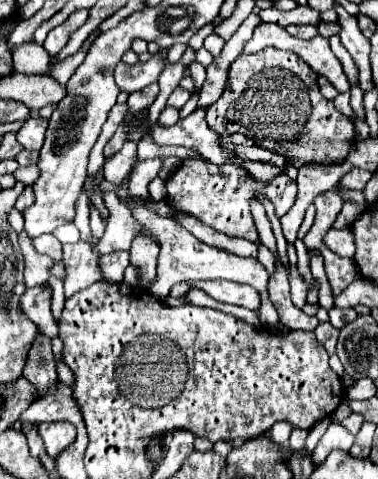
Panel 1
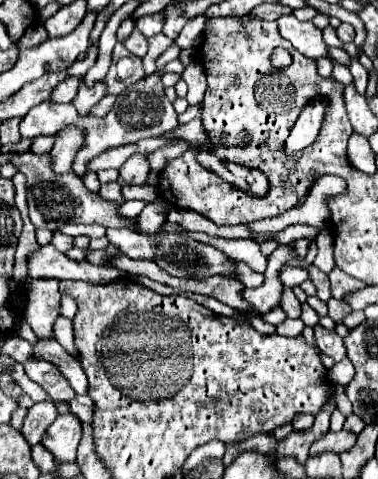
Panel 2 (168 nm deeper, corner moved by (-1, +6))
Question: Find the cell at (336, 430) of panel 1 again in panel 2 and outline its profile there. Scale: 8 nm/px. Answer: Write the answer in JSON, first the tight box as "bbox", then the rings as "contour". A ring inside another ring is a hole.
{"bbox":[311,431,357,455],"contour":[[[329,431],[327,435],[323,435],[321,439],[317,439],[313,445],[311,445],[311,455],[321,455],[325,451],[333,451],[333,453],[343,453],[347,449],[351,449],[355,445],[355,439],[357,435],[351,433],[351,431]]]}

